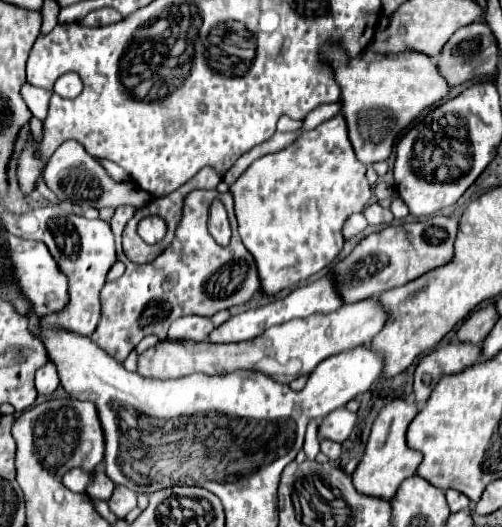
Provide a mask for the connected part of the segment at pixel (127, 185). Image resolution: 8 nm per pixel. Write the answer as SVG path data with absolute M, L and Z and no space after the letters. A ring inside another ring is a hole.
M65 140L55 152L53 156L47 160L45 168L43 168L43 178L45 184L49 186L51 192L55 192L55 196L61 202L73 202L73 204L83 204L87 202L87 206L91 208L117 208L117 206L125 206L125 204L133 204L143 206L151 200L151 194L137 188L137 184L133 182L115 182L113 178L107 176L107 172L99 166L99 162L87 154L87 150L75 142L75 140Z

